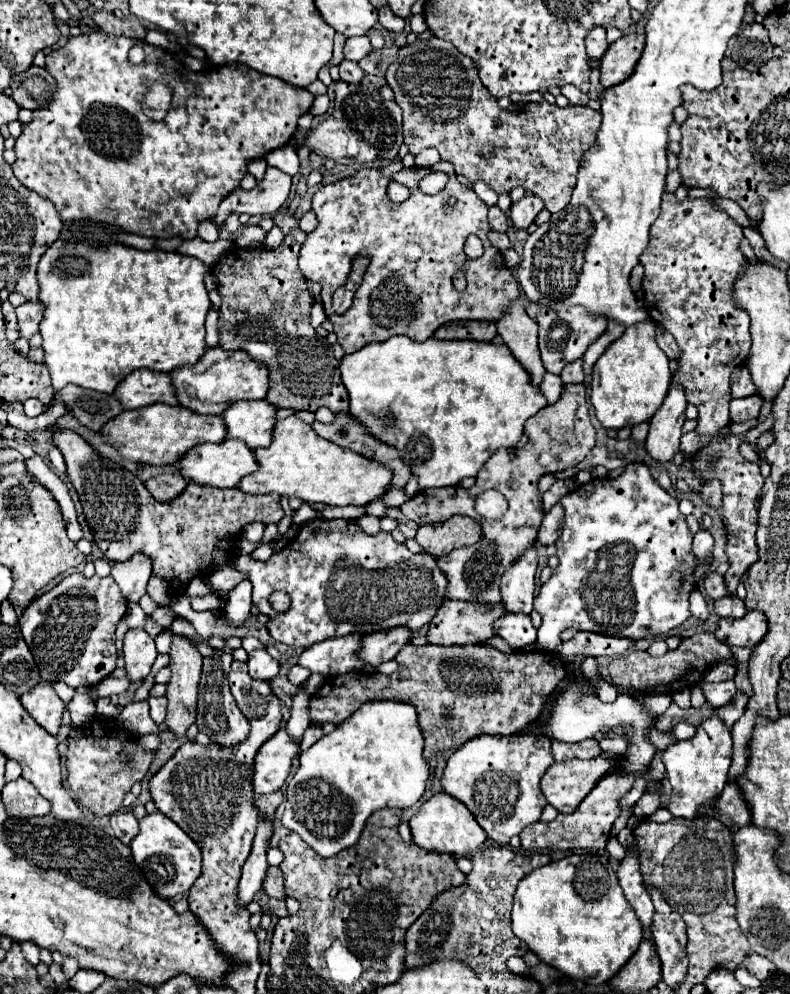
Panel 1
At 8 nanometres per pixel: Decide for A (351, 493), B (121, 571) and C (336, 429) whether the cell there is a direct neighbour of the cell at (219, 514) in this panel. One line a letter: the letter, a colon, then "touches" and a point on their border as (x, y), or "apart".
A: touches (258, 494)
B: touches (135, 554)
C: apart

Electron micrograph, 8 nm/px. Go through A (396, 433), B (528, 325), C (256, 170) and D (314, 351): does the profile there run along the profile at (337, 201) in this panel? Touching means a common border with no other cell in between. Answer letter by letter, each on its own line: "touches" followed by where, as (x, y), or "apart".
A: touches (388, 339)
B: touches (506, 310)
C: apart
D: touches (302, 274)

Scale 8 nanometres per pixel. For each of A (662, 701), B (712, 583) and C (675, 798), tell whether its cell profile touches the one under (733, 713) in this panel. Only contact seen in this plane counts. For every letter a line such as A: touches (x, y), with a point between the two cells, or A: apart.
A: apart
B: apart
C: touches (722, 719)

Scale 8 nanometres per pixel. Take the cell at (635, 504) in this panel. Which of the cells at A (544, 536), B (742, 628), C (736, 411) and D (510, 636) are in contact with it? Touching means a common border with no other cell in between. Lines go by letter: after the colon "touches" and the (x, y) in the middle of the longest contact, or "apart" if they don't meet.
A: touches (563, 521)
B: apart
C: apart
D: touches (536, 637)

